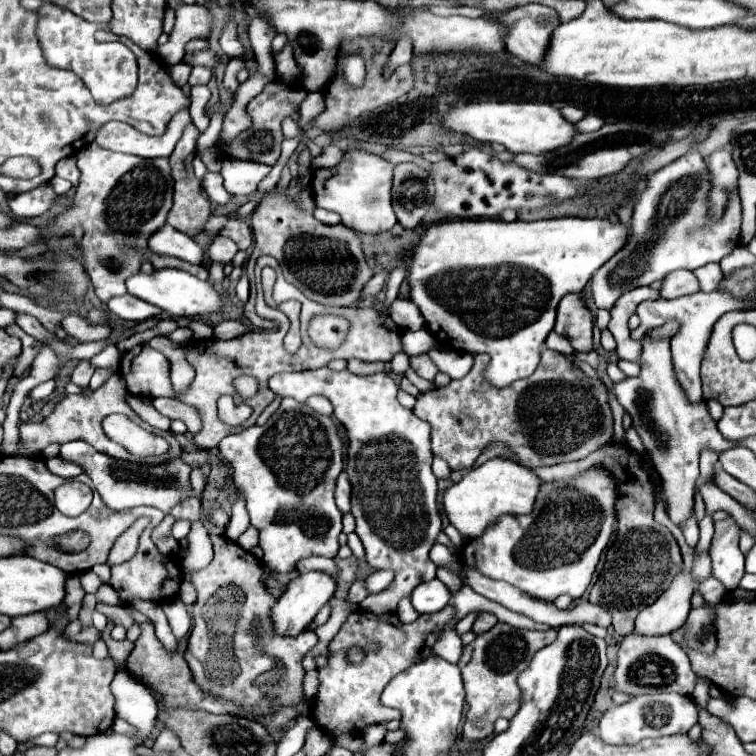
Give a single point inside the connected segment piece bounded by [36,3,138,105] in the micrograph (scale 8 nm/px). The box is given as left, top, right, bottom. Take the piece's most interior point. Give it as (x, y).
(67, 41)

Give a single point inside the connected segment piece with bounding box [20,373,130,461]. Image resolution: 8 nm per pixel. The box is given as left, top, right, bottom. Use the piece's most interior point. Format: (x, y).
(76, 417)

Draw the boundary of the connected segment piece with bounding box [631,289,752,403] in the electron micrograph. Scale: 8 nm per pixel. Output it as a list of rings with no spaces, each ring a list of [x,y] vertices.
[[[698,291],[694,295],[688,297],[678,297],[678,299],[656,299],[656,301],[644,301],[638,305],[640,311],[640,327],[631,331],[631,337],[641,340],[645,335],[645,331],[650,327],[668,323],[668,321],[678,321],[680,327],[676,331],[676,335],[670,339],[670,349],[672,349],[672,363],[674,363],[674,371],[676,371],[676,379],[686,395],[686,399],[690,403],[702,403],[702,391],[700,391],[700,361],[706,353],[706,345],[712,333],[714,323],[720,319],[720,315],[728,313],[728,311],[742,311],[742,309],[750,309],[752,299],[748,297],[734,297],[728,291],[712,291],[712,293],[704,293]]]

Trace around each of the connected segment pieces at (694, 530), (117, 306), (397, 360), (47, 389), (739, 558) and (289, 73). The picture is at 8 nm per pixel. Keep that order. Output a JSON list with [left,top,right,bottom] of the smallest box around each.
[[684,517,698,547],[106,295,162,323],[390,353,410,375],[30,381,56,401],[710,515,744,591],[274,45,298,83]]

